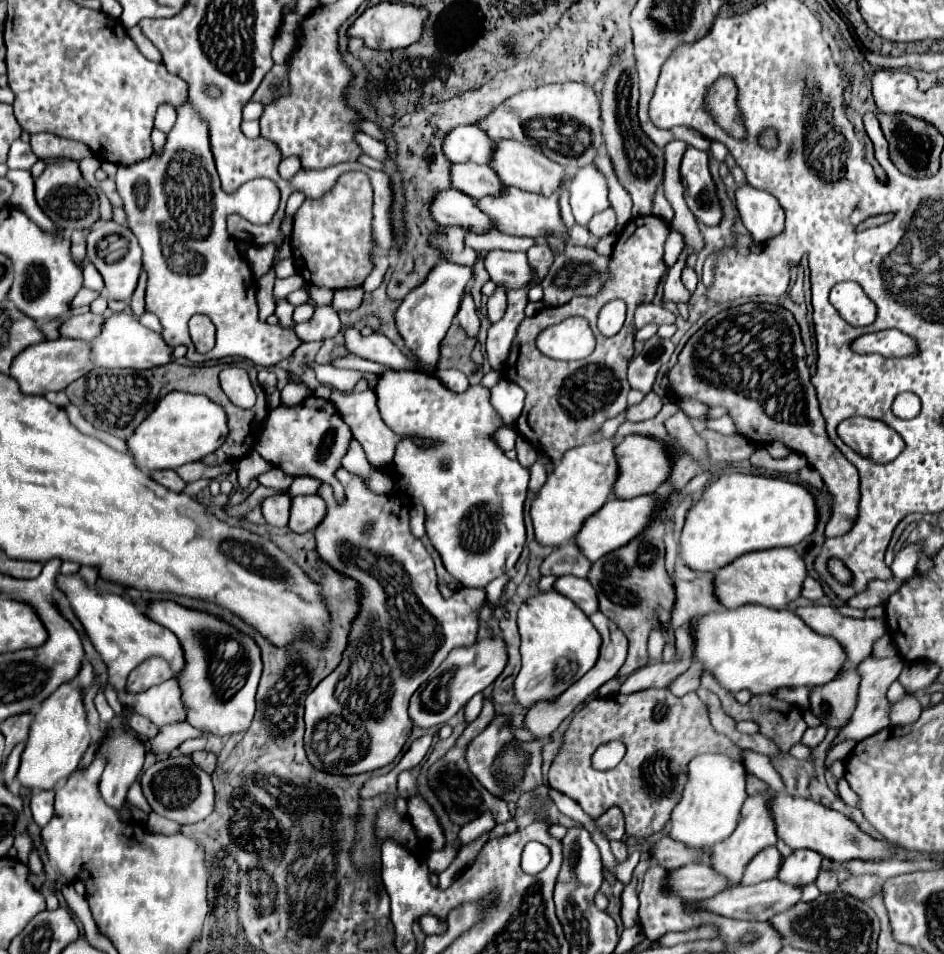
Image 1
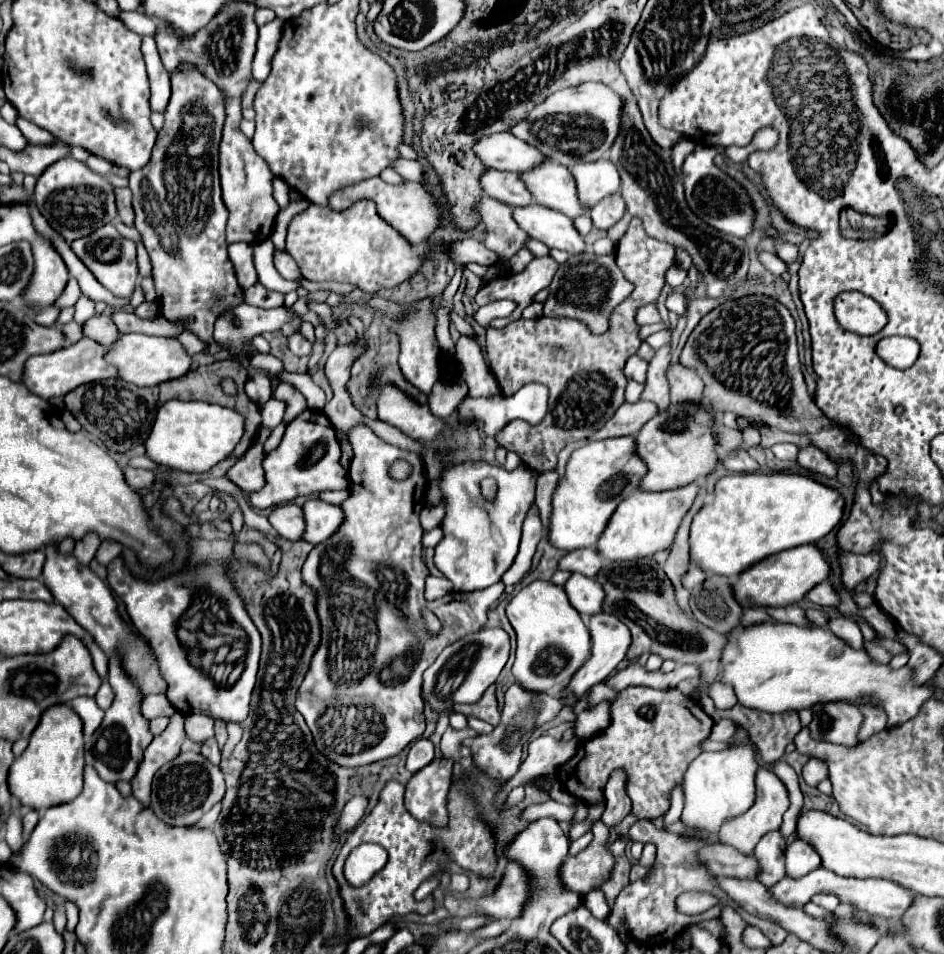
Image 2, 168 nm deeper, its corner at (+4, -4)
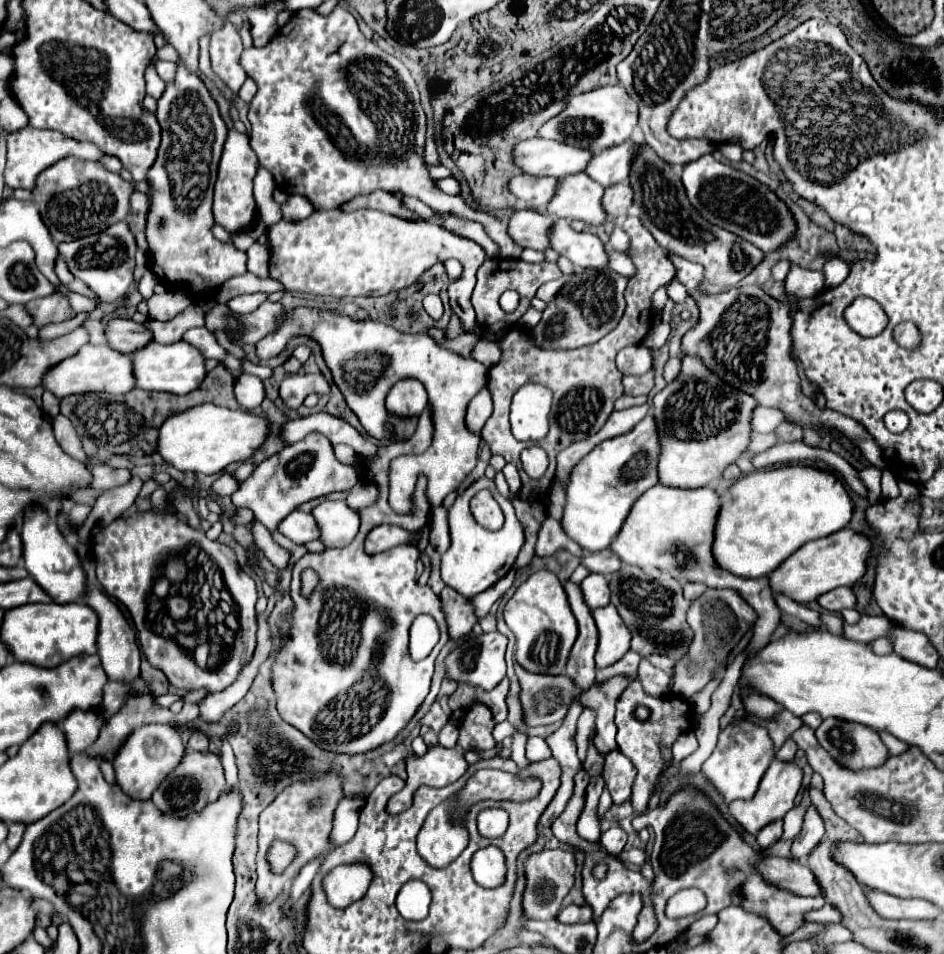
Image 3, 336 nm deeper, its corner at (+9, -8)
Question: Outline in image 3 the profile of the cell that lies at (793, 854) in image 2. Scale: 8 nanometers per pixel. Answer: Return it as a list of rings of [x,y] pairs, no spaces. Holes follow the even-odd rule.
[[[811,804],[811,806],[807,808],[807,812],[805,812],[801,834],[793,840],[793,846],[791,846],[793,858],[805,860],[805,856],[819,844],[819,840],[821,840],[823,834],[825,834],[823,818],[819,816],[819,812],[815,810],[815,806]]]

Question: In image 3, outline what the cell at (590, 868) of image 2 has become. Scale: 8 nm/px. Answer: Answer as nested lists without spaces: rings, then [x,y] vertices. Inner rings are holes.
[[[545,850],[539,854],[533,854],[527,860],[527,890],[523,896],[523,908],[527,910],[527,918],[533,920],[551,920],[559,912],[561,900],[571,890],[575,878],[575,858],[569,850]]]

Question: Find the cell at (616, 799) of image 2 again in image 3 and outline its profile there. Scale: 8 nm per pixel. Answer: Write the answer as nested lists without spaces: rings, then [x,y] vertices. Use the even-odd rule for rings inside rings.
[[[611,750],[605,756],[605,768],[603,778],[607,782],[607,788],[613,796],[613,802],[625,802],[631,798],[631,786],[635,780],[635,766],[627,756],[623,756],[619,750]]]

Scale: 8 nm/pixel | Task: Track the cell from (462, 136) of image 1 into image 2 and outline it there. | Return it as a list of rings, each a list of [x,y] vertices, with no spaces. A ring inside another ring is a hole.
[[[498,132],[476,140],[472,152],[482,160],[484,166],[506,172],[524,172],[544,160],[534,146],[520,142],[508,132]]]

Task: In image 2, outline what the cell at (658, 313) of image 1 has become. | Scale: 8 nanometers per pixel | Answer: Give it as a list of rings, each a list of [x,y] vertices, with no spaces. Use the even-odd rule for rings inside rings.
[[[646,304],[642,308],[638,308],[636,312],[636,322],[642,326],[642,324],[654,324],[654,322],[662,322],[658,310],[656,310],[656,304]]]

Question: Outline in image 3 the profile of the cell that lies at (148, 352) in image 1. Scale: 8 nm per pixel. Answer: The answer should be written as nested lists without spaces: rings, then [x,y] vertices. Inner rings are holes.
[[[185,340],[169,344],[169,346],[153,342],[151,346],[147,346],[147,350],[137,350],[131,356],[133,356],[133,364],[135,364],[137,388],[143,388],[143,390],[161,390],[161,392],[171,392],[171,394],[183,396],[183,394],[197,390],[207,374],[203,354]]]

